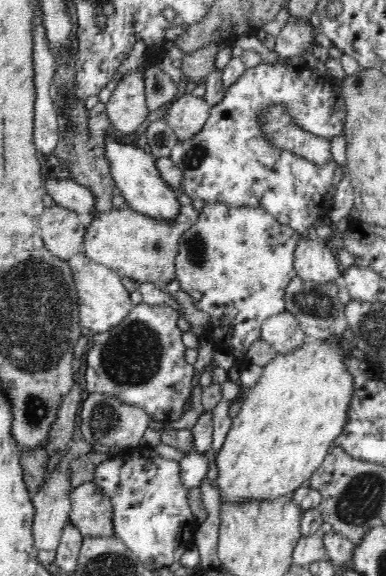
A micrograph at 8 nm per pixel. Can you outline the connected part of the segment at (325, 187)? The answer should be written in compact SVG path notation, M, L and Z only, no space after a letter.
M312 47L306 48L302 54L284 58L276 65L262 62L256 67L247 68L240 79L225 86L224 97L210 108L204 127L190 139L178 140L171 149L169 158L184 174L182 186L186 195L192 199L204 199L205 202L224 202L229 207L262 207L282 225L290 226L300 235L312 228L318 219L328 217L336 187L344 177L342 167L333 159L318 165L288 150L276 149L260 130L264 111L270 105L283 105L296 125L309 130L316 137L331 142L334 137L344 133L346 106L341 96L341 82L332 77L326 65L311 53L314 53Z

